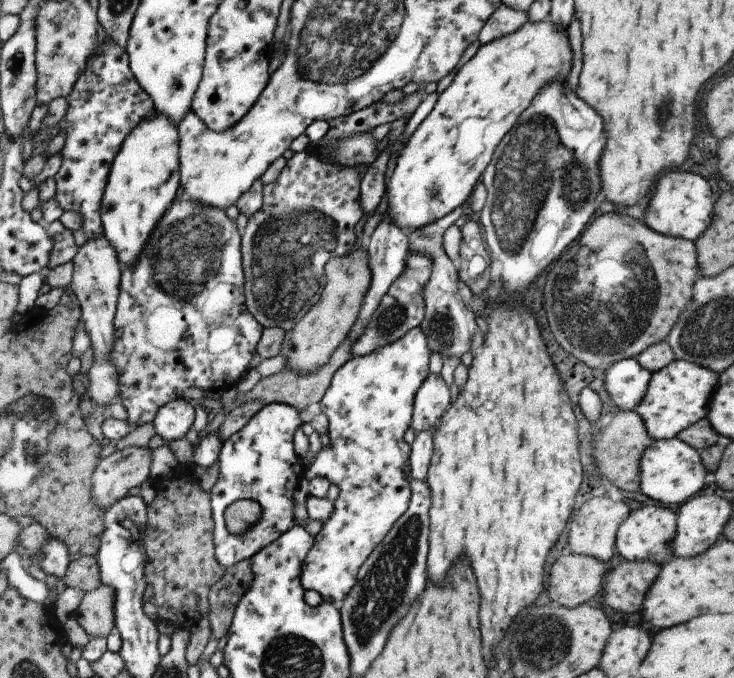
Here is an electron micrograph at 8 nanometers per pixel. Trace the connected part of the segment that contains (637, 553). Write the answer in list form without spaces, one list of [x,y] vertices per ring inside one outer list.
[[[653,504],[637,505],[631,509],[629,515],[619,523],[615,534],[615,548],[620,558],[628,561],[649,559],[661,564],[673,557],[670,549],[670,540],[674,538],[676,529],[676,514],[668,507],[653,506]]]

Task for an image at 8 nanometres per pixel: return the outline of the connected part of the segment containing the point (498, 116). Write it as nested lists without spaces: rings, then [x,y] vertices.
[[[551,18],[537,22],[529,19],[519,30],[480,45],[474,56],[458,70],[451,84],[440,94],[433,112],[419,125],[396,160],[387,186],[387,212],[402,229],[410,232],[427,226],[456,208],[468,205],[499,144],[513,130],[523,112],[547,85],[569,76],[573,68],[573,48],[566,30],[551,22]]]

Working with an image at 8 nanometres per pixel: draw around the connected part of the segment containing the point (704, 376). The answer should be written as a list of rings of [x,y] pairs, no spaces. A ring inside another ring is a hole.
[[[674,358],[667,366],[651,374],[643,400],[632,410],[642,417],[646,432],[653,440],[673,438],[686,426],[706,416],[717,379],[718,375],[709,369]]]

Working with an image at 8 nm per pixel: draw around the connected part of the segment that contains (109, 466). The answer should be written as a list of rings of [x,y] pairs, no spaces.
[[[125,447],[105,457],[93,472],[93,492],[99,508],[107,510],[151,476],[149,447]]]

